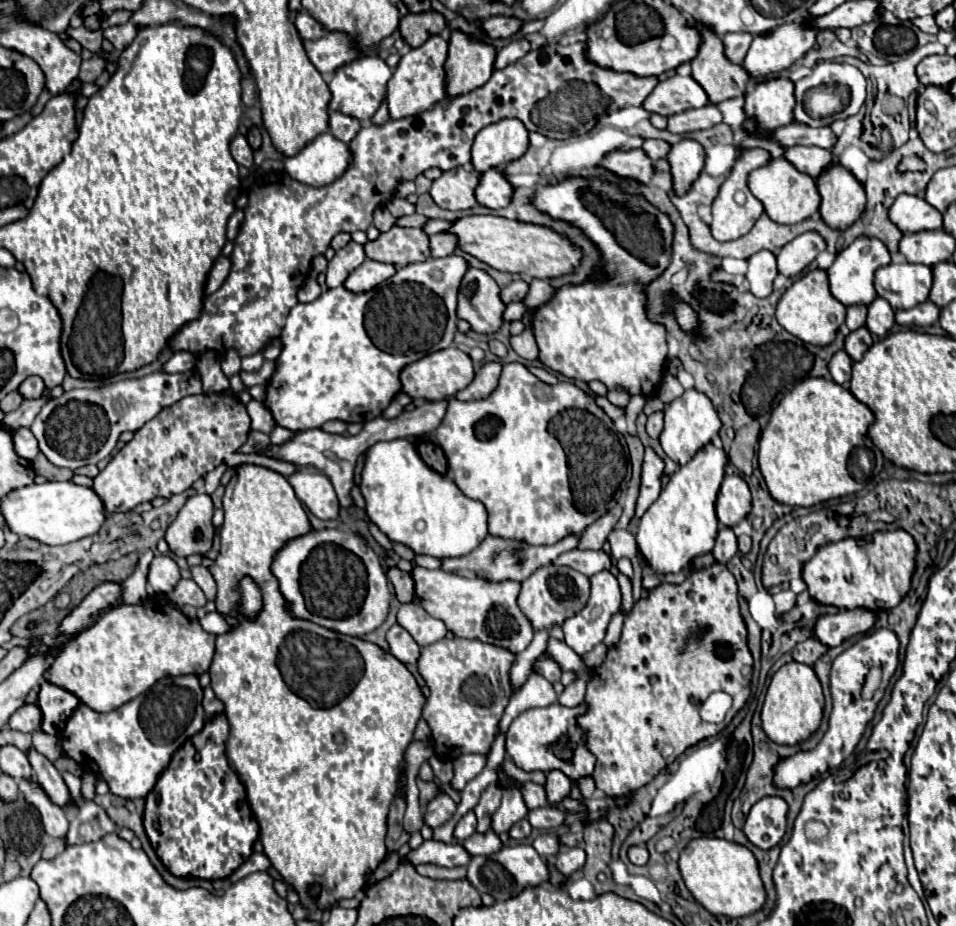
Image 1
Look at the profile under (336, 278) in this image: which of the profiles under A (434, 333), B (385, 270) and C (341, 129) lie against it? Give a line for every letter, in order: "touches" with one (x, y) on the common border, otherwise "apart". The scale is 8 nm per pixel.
A: touches (335, 287)
B: touches (353, 270)
C: apart

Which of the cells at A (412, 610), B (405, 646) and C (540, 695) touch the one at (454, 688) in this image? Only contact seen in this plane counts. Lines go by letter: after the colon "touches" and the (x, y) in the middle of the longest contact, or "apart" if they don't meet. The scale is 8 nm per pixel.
A: touches (433, 642)
B: touches (419, 656)
C: touches (503, 711)

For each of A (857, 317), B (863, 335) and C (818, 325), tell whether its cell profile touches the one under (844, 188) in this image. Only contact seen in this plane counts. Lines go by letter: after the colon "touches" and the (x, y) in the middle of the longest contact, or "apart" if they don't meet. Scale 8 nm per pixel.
A: apart
B: apart
C: apart

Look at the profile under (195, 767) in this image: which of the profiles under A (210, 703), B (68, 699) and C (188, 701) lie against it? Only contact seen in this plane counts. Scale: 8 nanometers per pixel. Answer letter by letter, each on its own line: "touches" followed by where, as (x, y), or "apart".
A: touches (215, 714)
B: apart
C: touches (173, 755)

